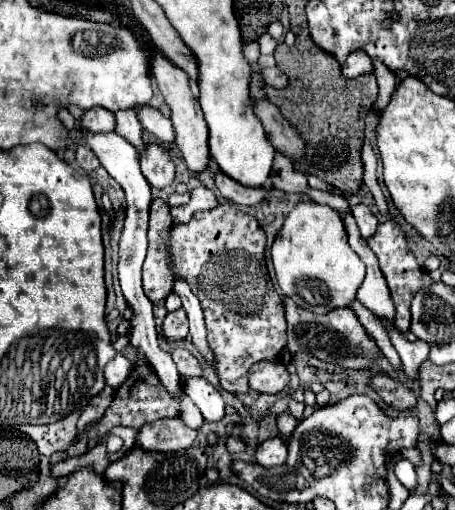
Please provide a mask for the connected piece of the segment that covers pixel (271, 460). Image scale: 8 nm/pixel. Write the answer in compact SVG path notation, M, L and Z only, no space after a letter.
M279 436L269 438L263 444L259 444L257 464L265 466L265 468L271 468L271 466L285 464L285 460L287 460L287 444Z

